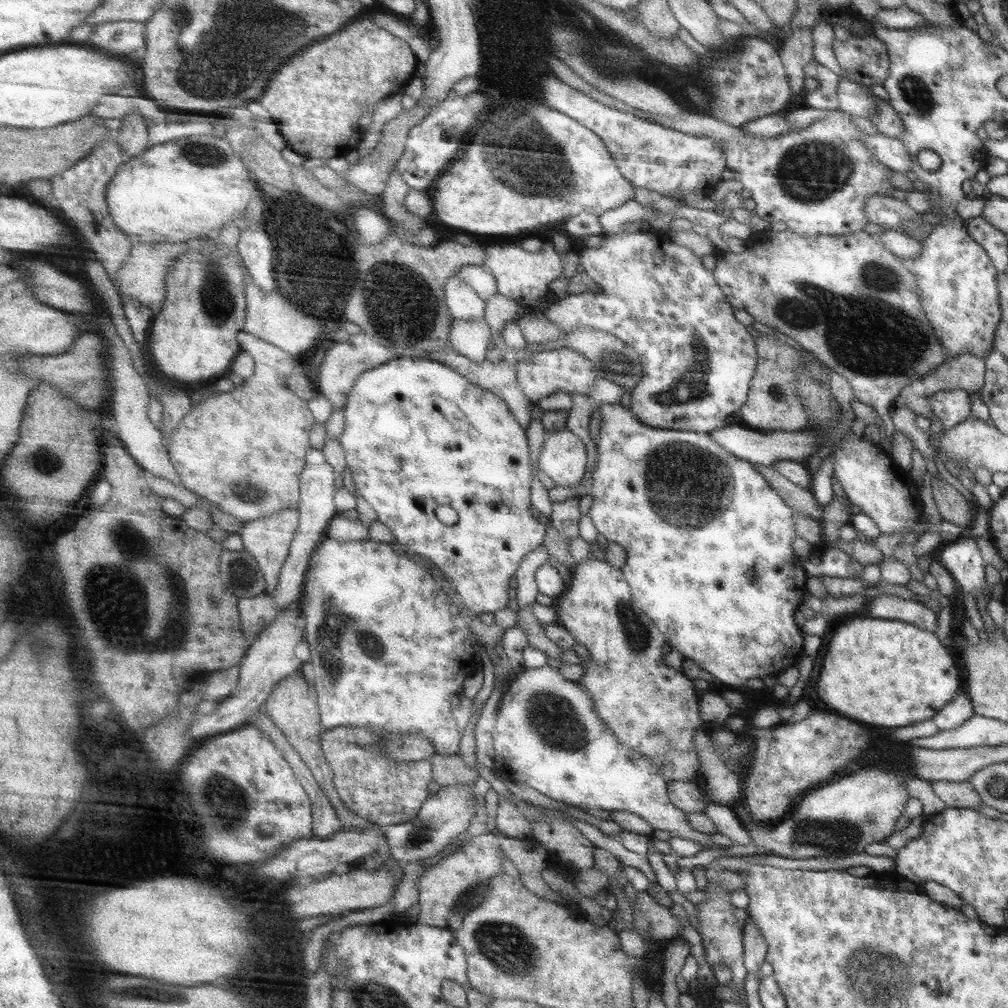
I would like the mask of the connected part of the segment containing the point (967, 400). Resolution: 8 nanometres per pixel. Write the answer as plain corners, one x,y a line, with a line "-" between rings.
956,388
955,390
936,392
928,398
931,410
942,422
944,429
950,430
960,425
971,415
971,394

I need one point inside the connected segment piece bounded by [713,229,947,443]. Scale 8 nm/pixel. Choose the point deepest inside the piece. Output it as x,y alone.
855,305

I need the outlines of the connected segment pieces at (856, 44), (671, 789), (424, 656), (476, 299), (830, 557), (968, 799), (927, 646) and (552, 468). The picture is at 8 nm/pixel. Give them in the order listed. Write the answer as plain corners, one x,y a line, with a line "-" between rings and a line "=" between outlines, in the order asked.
873,34
867,37
852,35
844,42
835,37
832,51
845,76
851,81
858,80
871,88
874,82
882,85
890,74
888,48
=
692,779
670,781
668,783
668,796
680,810
688,812
705,812
711,803
704,782
=
335,538
324,539
320,548
314,552
310,570
308,571
307,585
303,599
300,602
303,616
307,620
307,638
309,638
316,676
316,688
320,691
320,704
323,714
323,725
326,729
335,729
339,726
368,727
369,729
382,728
391,734
425,734
435,742
437,752
445,755
456,755
460,752
463,731
454,716
454,698
464,694
464,684
480,665
479,656
472,654
466,646
470,630
470,619
462,608
450,598
450,594
442,588
432,572
428,572
420,562
412,557
412,553
402,554
390,543
375,541
341,541
=
454,275
447,284
447,295
456,319
480,320
486,317
487,300
462,275
=
827,546
820,559
820,564
814,564
810,559
803,561
803,567
806,569
807,576
833,576
836,578
857,578
864,572
864,565
856,562
851,556
842,552
836,546
=
934,781
931,787
948,807
976,809
983,801
969,781
=
854,616
850,622
844,620
842,624
828,642
818,676
820,682
816,686
820,698
834,710
876,726
914,725
914,722
931,719
963,688
964,676
956,668
952,654
942,645
936,633
903,620
883,618
=
570,428
549,432
541,457
541,469
558,485
576,487
587,472
587,449

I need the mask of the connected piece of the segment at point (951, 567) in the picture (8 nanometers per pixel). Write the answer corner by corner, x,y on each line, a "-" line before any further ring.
966,530
960,538
945,543
945,548
940,552
940,562
950,571
950,574
957,582
959,593
972,594
976,600
982,598
983,588
986,584
986,563
978,548
976,539
972,536
971,530

